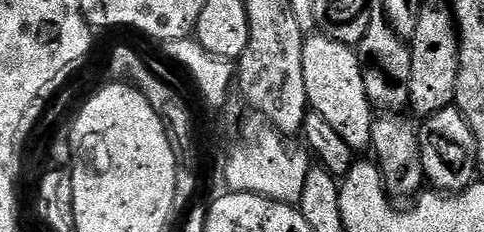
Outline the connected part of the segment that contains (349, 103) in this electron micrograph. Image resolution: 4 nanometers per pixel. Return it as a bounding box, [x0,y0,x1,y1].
[303,33,377,153]

